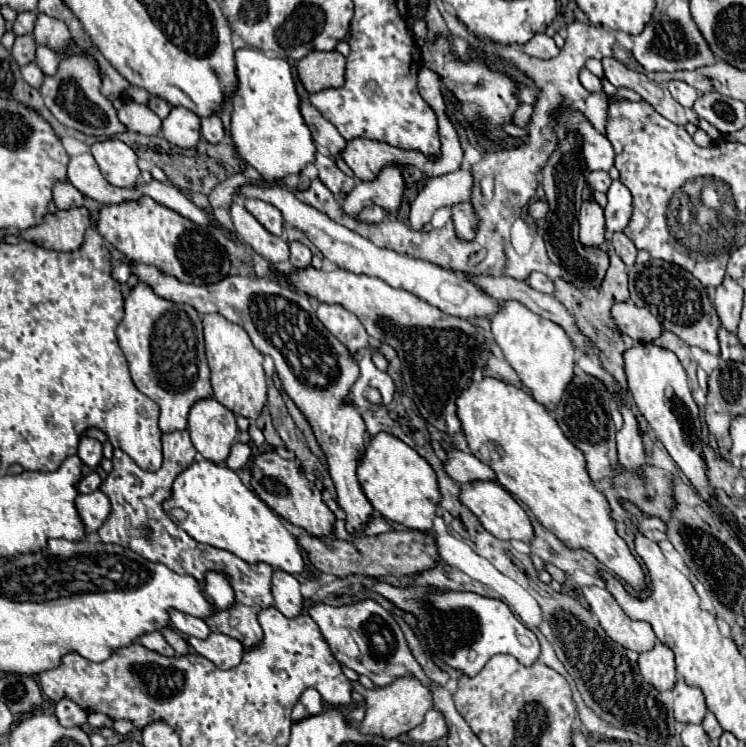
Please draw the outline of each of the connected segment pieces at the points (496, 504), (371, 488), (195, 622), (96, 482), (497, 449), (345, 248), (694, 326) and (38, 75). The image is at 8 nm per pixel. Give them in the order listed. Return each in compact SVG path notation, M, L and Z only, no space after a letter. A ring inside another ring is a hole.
M476 480L470 482L468 488L460 490L460 502L480 520L480 524L496 538L500 540L522 540L530 542L534 536L530 518L526 512L520 508L520 504L498 484L498 482L488 482L488 480Z
M380 432L370 438L370 446L358 466L358 482L374 506L386 520L398 522L408 530L430 530L440 502L436 474L430 464L392 434Z
M172 610L170 612L170 620L172 620L172 626L186 634L186 636L196 636L196 638L206 638L210 634L210 628L206 626L206 622L202 618L196 618L196 616L188 616L188 614L182 614L178 610Z
M90 472L88 476L84 476L84 478L78 482L78 490L80 490L82 494L90 494L90 492L98 490L100 484L102 484L100 474L98 474L98 472Z
M496 378L470 382L456 404L472 454L496 472L496 480L524 502L546 530L568 548L590 552L632 590L644 592L646 576L638 558L618 534L606 496L586 472L582 450L566 438L556 418L522 388ZM484 446L492 446L492 450Z
M244 184L240 188L240 194L246 198L260 198L268 204L274 204L282 216L284 222L300 232L304 232L312 244L324 254L326 260L338 264L340 268L354 272L354 274L366 274L366 276L376 276L384 282L388 282L392 288L400 288L406 292L416 294L418 298L422 298L424 302L428 302L430 306L450 314L450 316L458 316L458 318L482 318L482 316L494 316L500 308L500 304L496 300L490 300L490 296L486 296L480 288L474 288L474 284L470 284L468 280L462 280L456 276L456 272L448 270L448 268L440 268L436 264L430 264L426 260L418 260L412 256L402 256L394 250L386 250L386 248L378 248L374 246L370 240L358 236L356 232L348 230L342 224L336 224L334 220L330 220L324 212L318 212L316 208L302 204L288 188L280 186L280 184Z
M648 260L646 264L634 266L628 272L628 278L630 278L630 298L634 304L648 308L668 332L674 332L686 344L698 346L714 356L720 356L718 314L708 298L706 288L690 272L664 260Z
M30 62L28 66L22 68L22 78L24 78L32 88L40 88L40 86L42 86L42 80L44 80L44 72L42 72L34 62Z

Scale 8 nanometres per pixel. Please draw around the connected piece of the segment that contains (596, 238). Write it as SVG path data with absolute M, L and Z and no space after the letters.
M596 200L582 202L578 222L580 222L580 242L584 246L602 246L606 224L604 224L604 212Z

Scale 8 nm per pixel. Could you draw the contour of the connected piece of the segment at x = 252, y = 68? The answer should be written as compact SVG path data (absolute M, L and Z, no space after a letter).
M240 48L236 50L236 70L238 70L238 92L232 98L232 126L230 136L238 156L252 168L256 168L264 180L282 180L288 174L298 174L308 162L314 162L316 146L300 114L300 98L296 94L296 84L292 76L292 68L284 58L266 56L256 48Z

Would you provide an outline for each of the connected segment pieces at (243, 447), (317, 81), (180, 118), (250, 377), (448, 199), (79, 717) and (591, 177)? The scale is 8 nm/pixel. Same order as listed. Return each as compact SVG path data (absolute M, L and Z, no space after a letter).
M236 442L236 444L232 446L232 452L230 452L226 464L228 464L232 470L240 470L240 468L248 462L250 452L252 452L252 450L250 450L250 446L248 446L246 442Z
M310 52L298 62L298 76L304 88L314 94L326 88L340 88L344 84L346 58L340 52Z
M176 106L162 120L160 130L170 144L180 148L194 148L194 144L198 144L200 140L200 118L194 112Z
M206 314L202 322L214 398L234 414L256 420L266 404L266 376L262 368L264 356L254 348L248 332L240 324L232 324L218 314Z
M460 168L458 172L430 178L426 186L418 192L410 208L410 228L414 230L422 228L426 222L430 222L432 214L438 208L454 206L458 202L468 202L472 186L474 186L474 176L468 168Z
M62 698L58 704L56 704L56 712L54 716L58 718L58 722L66 728L74 728L74 726L82 726L88 718L88 712L82 710L76 702L68 700L68 698Z
M588 172L588 184L592 190L598 190L598 192L608 192L610 184L612 184L612 178L608 172Z

